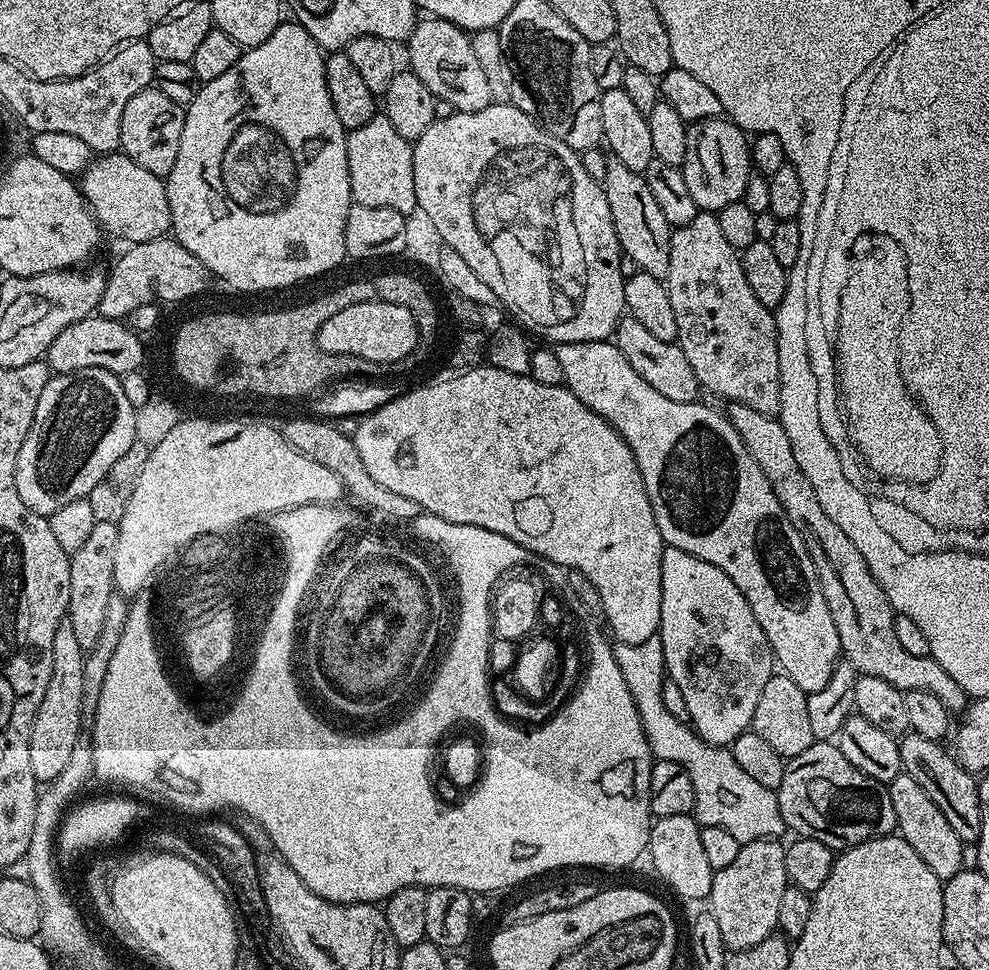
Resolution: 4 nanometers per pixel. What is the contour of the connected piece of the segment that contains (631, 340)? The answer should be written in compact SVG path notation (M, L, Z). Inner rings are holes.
M623 315L620 323L616 326L614 342L622 354L626 354L626 362L634 366L635 372L649 384L658 390L658 394L663 394L673 402L697 403L701 399L702 389L698 378L694 375L694 369L690 367L690 361L686 359L686 354L682 354L679 343L671 344L662 342L662 338L657 338L650 333L645 326L639 322L638 318L630 315Z

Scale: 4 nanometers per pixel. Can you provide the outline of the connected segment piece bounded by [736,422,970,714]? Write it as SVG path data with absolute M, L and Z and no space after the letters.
M740 422L736 424L736 429L746 450L750 450L750 458L758 462L758 470L766 474L766 482L770 482L774 498L782 502L786 518L790 518L790 522L798 530L814 562L826 606L830 606L834 626L838 626L843 659L849 660L859 675L882 678L882 682L890 682L890 686L903 693L925 691L927 694L934 694L948 708L949 713L963 713L970 703L970 697L961 686L931 656L914 658L914 654L910 654L899 644L894 635L896 616L888 601L885 585L876 581L863 550L859 548L861 545L855 539L846 538L846 533L834 523L830 514L822 510L822 502L814 494L813 486L810 486L794 458L786 426L779 422L756 423L760 424Z

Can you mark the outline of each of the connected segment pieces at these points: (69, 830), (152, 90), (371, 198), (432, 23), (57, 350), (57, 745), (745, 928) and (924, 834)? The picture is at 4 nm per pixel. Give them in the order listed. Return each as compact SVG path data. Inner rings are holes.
M120 792L83 799L73 805L60 825L55 843L56 859L61 869L72 867L84 854L118 845L126 834L150 814L145 801Z
M154 86L134 94L134 98L126 102L126 110L122 114L119 151L138 162L138 166L150 170L150 174L167 178L170 170L174 170L174 161L178 159L185 111L185 105L166 98L166 94Z
M382 114L370 118L366 126L348 132L346 166L350 166L350 190L353 201L362 206L382 206L411 217L417 211L414 194L414 158L412 144Z
M442 18L421 19L406 42L409 69L421 78L433 96L451 102L458 112L476 113L493 103L486 70L464 30Z
M93 314L66 326L46 353L46 363L53 373L77 372L87 368L110 370L114 375L123 377L127 372L138 372L140 344L136 343L136 331L124 320L111 320Z
M66 622L58 626L54 633L54 666L50 670L50 686L46 686L46 695L38 714L34 714L34 726L30 730L30 767L34 769L34 778L39 783L50 782L69 765L74 742L82 733L80 723L86 720L86 709L82 694L83 660L85 651L78 646L78 637Z
M774 839L742 844L734 862L712 877L707 903L718 922L726 948L732 952L758 946L758 942L777 931L778 906L781 905L782 892L790 884L786 874L785 845L780 843L779 839Z
M901 771L886 787L890 802L894 805L898 835L914 850L914 854L918 854L918 858L922 858L922 862L926 862L926 866L930 866L930 870L934 870L938 879L943 882L954 878L954 874L958 874L965 867L966 847L965 841L960 840L958 834L954 834L954 826L946 822L942 810L934 806L930 794L926 794L926 790L922 790L922 786L918 786L918 782L910 778L910 774Z

